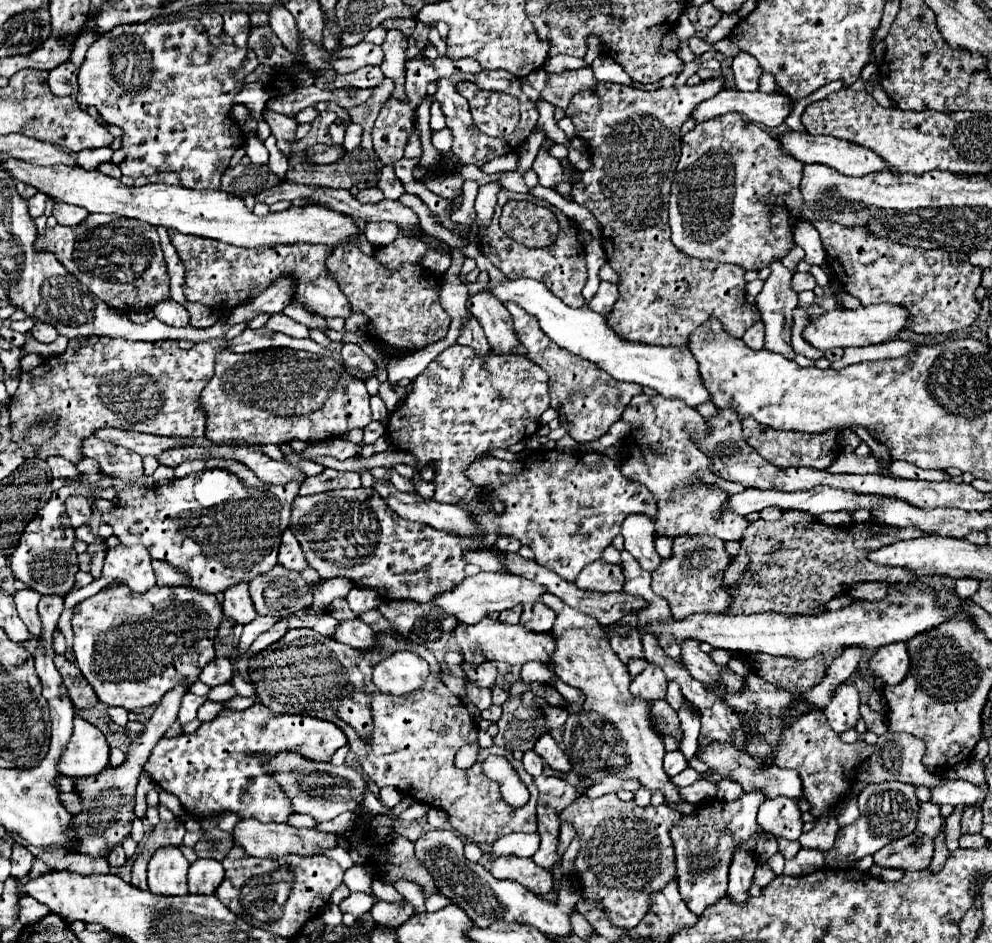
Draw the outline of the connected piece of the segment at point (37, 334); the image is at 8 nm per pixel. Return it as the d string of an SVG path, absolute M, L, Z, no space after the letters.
M36 322L30 332L32 332L34 338L40 340L40 342L54 342L54 340L60 336L60 334L56 334L56 330L52 330L50 326L46 326L44 322Z

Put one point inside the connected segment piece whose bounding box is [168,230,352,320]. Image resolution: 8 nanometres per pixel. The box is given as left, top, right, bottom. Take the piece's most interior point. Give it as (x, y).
(221, 277)

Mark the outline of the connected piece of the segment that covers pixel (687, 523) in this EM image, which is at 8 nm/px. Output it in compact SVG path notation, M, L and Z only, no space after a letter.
M660 394L656 396L634 396L622 414L622 422L630 424L630 434L624 438L622 448L628 452L628 458L620 464L620 472L638 484L644 484L658 502L656 514L656 536L716 536L720 540L742 540L742 534L748 526L748 520L730 510L730 494L718 484L708 484L700 480L698 472L710 472L710 458L700 450L700 440L708 436L708 422L700 416L696 408L684 406L680 400L668 400Z

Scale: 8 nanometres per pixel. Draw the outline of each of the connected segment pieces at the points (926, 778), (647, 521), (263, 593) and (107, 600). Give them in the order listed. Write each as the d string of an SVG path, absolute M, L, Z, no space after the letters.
M882 734L876 742L876 748L874 748L874 754L868 758L868 768L864 772L860 772L856 776L856 782L852 786L854 794L858 796L860 790L864 786L868 786L868 782L888 782L888 780L898 780L898 782L908 782L912 786L926 786L926 788L936 788L940 784L944 784L946 780L936 776L936 774L930 774L926 770L926 766L922 764L922 756L924 756L924 742L920 742L916 736L912 734Z
M630 514L622 522L624 548L638 560L644 570L656 570L660 564L660 556L654 548L654 522L644 514Z
M280 564L250 582L250 596L262 616L288 616L312 604L304 578Z
M128 586L106 588L74 608L72 650L76 666L92 684L100 702L106 706L122 706L128 712L136 712L138 708L158 704L160 698L178 682L186 680L188 684L194 684L198 680L200 670L216 656L214 630L220 626L222 618L222 606L216 596L200 594L190 586L154 586L144 594L132 594Z

